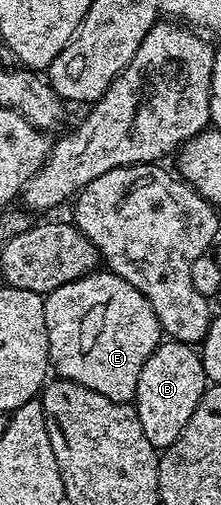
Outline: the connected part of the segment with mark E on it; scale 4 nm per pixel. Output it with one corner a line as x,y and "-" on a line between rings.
97,271
88,273
76,281
66,283
62,287
55,289
52,293
47,294
44,297
44,310
46,311
46,335
48,336
48,364
51,372
57,378
73,381
82,387
90,387
90,391
98,391
98,395
106,395
106,399
114,399
115,401
123,401
125,403
131,402
136,395
138,375
142,375
142,367
146,363
146,359
150,359
150,355
157,349
162,340
162,330
158,319
154,315
154,307
150,307
150,303
142,295
142,291
130,287
130,283
126,283
126,279
116,276
111,271

